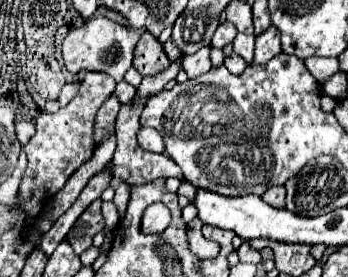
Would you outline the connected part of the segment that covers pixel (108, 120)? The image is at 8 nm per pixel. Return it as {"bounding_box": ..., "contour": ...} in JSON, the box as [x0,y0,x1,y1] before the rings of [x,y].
{"bounding_box":[94,95,120,145],"contour":[[[114,95],[100,107],[100,111],[96,115],[96,137],[94,137],[96,139],[96,145],[102,143],[102,139],[110,131],[114,131],[114,119],[118,115],[118,107],[120,107],[120,101]]]}

